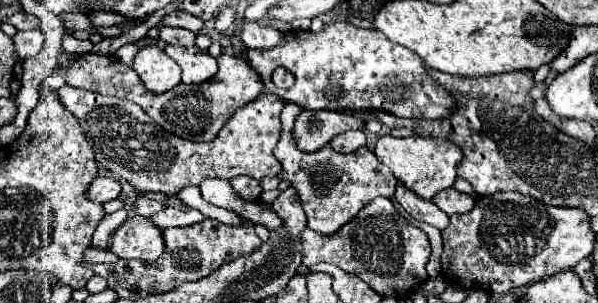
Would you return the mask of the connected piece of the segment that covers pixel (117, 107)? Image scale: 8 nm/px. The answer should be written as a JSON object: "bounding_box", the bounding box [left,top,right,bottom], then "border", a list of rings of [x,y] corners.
{"bounding_box":[56,86,284,196],"border":[[[62,86],[56,94],[64,108],[78,118],[82,132],[96,154],[96,162],[116,180],[126,180],[134,190],[164,192],[174,196],[180,188],[188,184],[198,186],[206,178],[231,180],[246,174],[260,180],[264,176],[278,176],[280,162],[274,158],[272,150],[278,142],[280,112],[284,102],[274,94],[262,92],[256,100],[236,110],[220,134],[210,142],[186,140],[166,132],[152,118],[148,118],[138,104],[124,98],[102,96],[72,86]]]}

